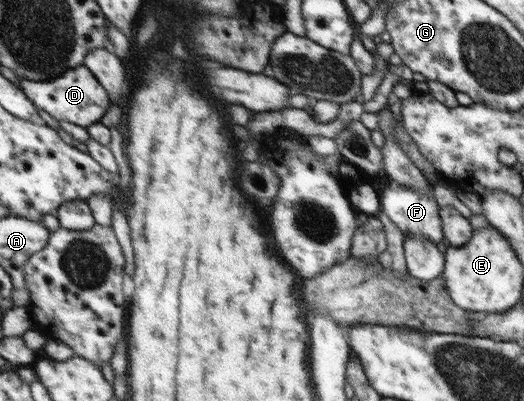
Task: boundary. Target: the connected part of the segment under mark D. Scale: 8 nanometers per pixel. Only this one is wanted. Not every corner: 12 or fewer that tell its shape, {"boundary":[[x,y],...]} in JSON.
{"boundary":[[79,65],[22,89],[54,120],[87,129],[110,107],[97,76]]}

